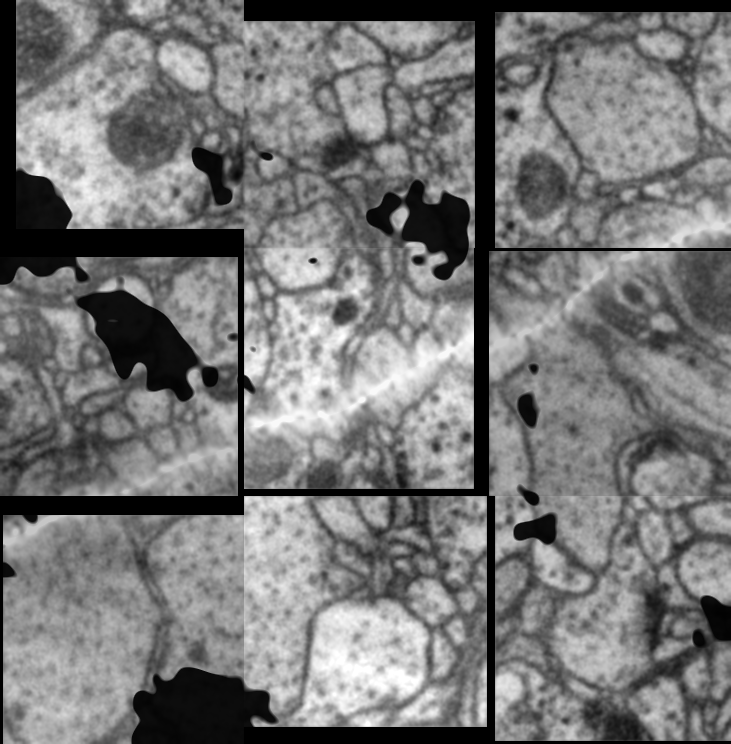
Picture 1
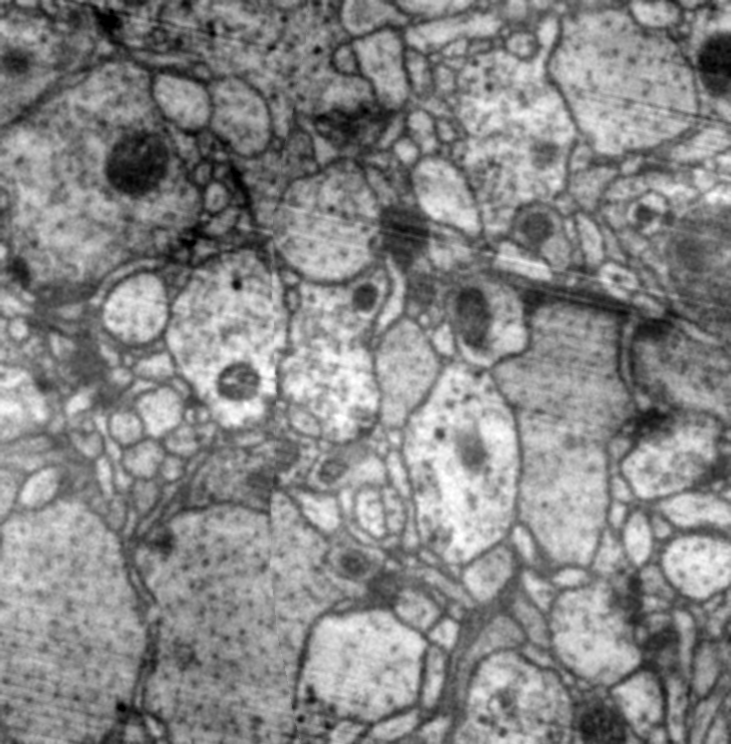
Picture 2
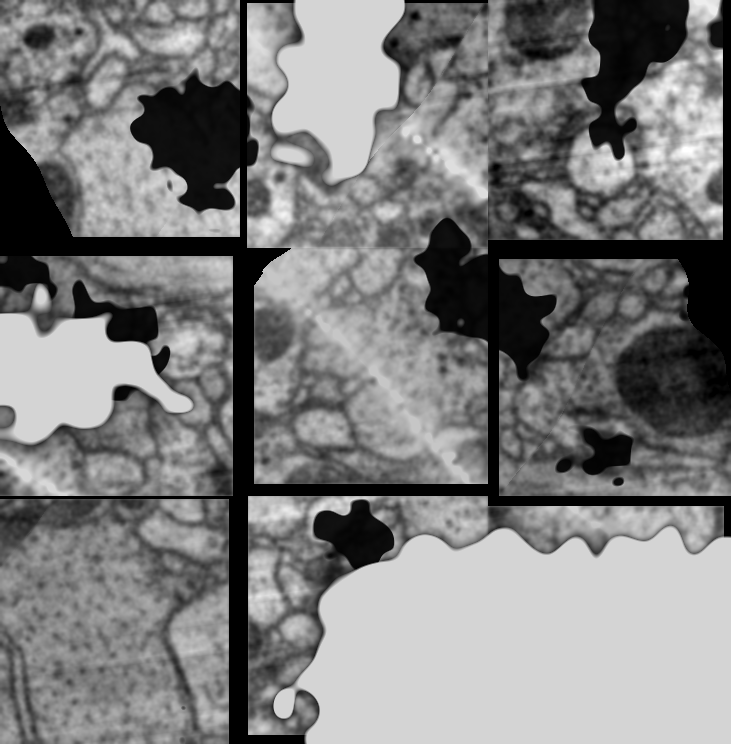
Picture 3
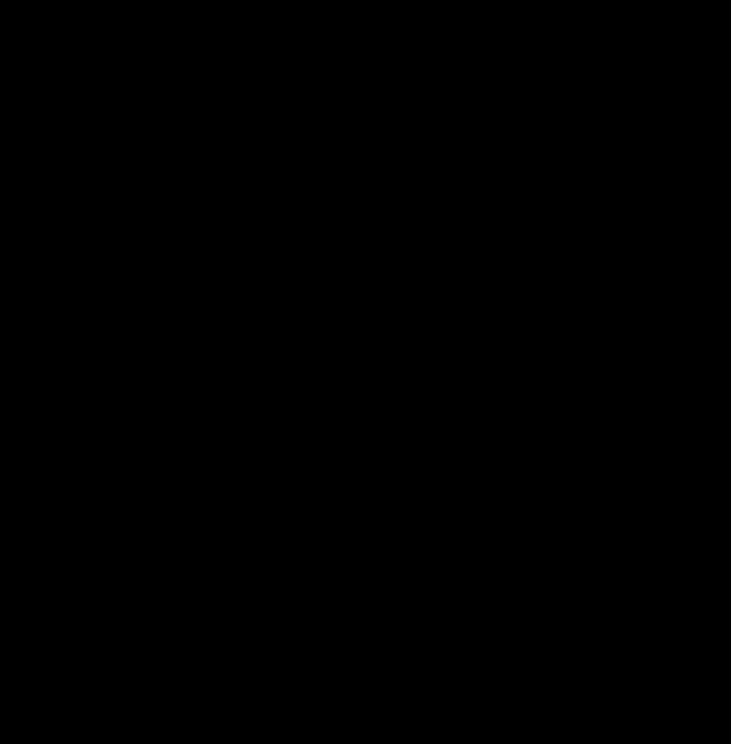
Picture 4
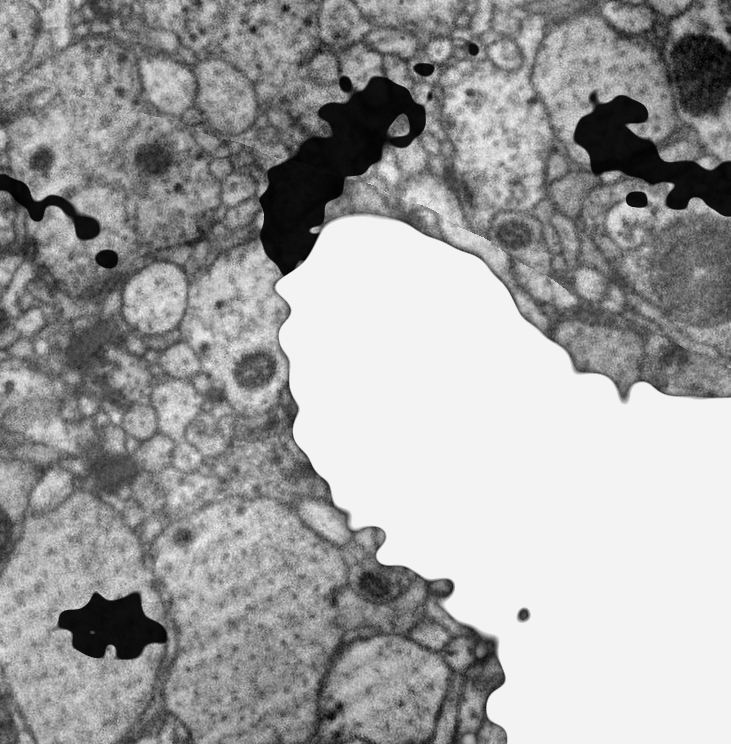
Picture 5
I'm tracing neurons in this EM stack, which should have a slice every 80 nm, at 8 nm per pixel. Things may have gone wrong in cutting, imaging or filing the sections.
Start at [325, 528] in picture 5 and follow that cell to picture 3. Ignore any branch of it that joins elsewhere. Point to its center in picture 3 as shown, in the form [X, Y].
[201, 543]

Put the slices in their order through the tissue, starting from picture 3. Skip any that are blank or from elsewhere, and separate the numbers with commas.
3, 1, 2, 5

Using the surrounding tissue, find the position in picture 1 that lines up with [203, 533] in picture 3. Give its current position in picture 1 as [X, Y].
[380, 539]

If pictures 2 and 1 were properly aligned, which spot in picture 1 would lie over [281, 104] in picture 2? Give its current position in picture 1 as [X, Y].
[260, 113]

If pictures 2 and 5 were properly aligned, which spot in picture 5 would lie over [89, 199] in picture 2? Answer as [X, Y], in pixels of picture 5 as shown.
[107, 191]

